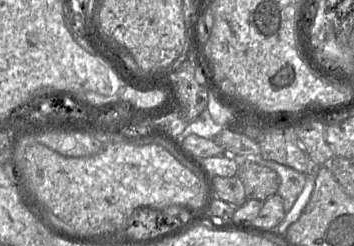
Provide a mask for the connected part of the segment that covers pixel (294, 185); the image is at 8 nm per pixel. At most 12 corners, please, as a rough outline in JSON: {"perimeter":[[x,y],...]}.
{"perimeter":[[261,155],[235,157],[277,173],[285,213],[303,190],[306,174]]}

